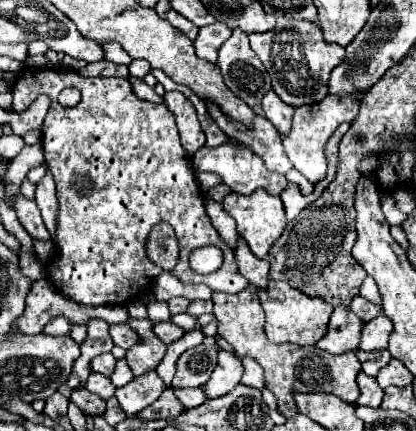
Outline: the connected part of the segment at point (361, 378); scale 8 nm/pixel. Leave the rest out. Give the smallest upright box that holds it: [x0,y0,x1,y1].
[354,372,384,408]

